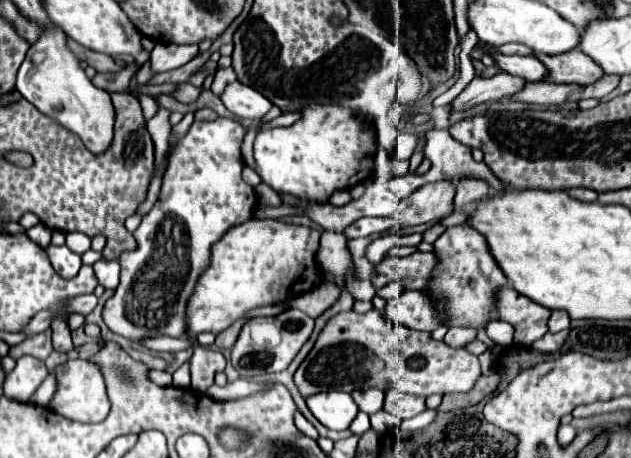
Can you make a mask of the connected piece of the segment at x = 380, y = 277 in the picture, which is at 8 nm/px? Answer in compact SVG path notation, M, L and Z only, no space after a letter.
M414 252L406 258L396 258L396 256L386 256L378 268L374 268L370 282L374 288L382 288L388 282L400 282L406 290L422 290L426 280L430 278L432 268L436 268L438 260L432 252L422 254Z

